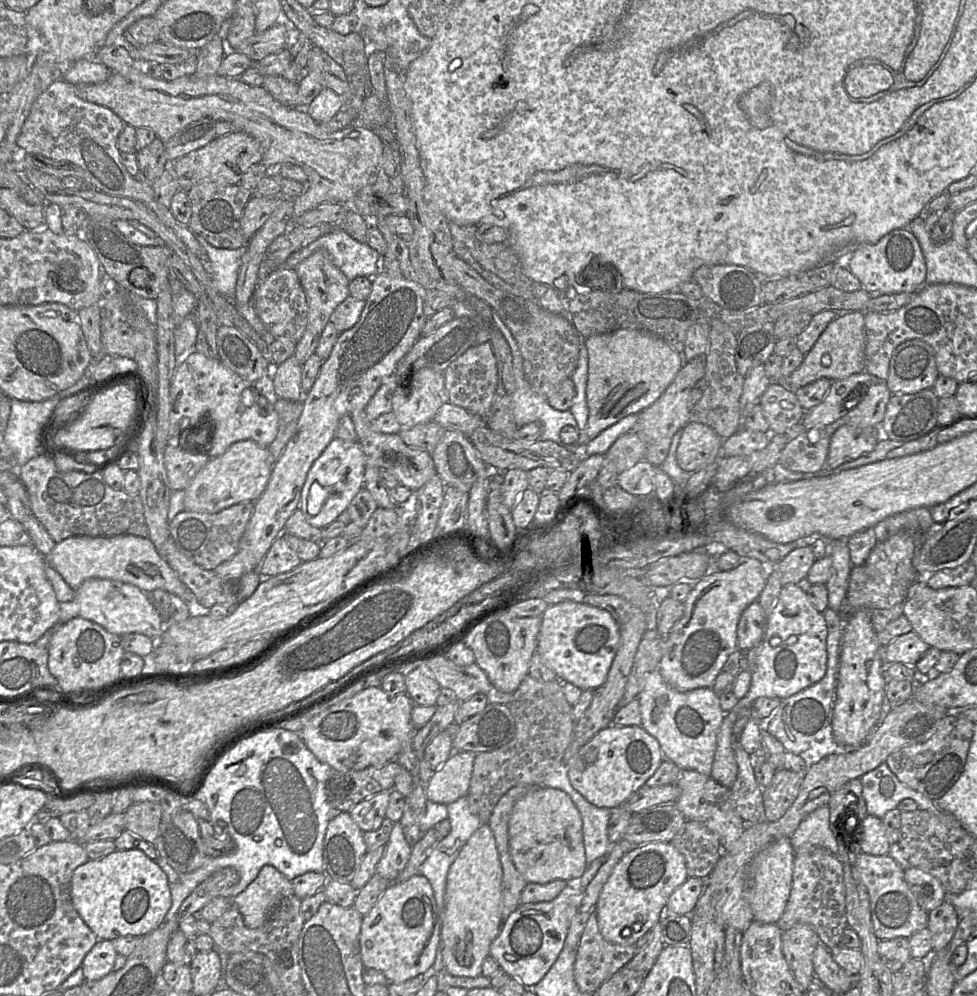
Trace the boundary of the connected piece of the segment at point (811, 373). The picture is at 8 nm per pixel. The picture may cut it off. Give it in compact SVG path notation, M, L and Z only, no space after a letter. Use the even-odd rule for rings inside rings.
M852 311L839 314L833 321L831 321L813 348L805 355L801 365L788 377L778 382L790 392L795 393L800 387L806 386L820 378L827 378L831 381L835 381L845 379L853 374L861 373L863 371L866 371L864 313L860 311Z

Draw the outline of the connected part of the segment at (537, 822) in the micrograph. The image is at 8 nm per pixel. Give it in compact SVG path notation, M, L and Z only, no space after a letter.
M540 786L520 798L509 818L508 838L512 862L527 883L569 882L580 879L587 868L582 818L562 790Z

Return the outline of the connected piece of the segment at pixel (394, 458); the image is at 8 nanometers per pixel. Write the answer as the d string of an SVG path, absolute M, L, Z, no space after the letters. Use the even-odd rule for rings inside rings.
M365 410L354 411L350 415L358 442L366 457L366 466L372 465L387 470L397 477L400 484L416 492L424 486L436 473L431 455L425 450L407 446L398 434L376 432L367 418Z

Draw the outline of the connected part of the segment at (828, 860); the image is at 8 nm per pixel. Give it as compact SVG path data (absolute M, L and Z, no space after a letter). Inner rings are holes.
M810 847L794 855L790 896L776 925L783 933L800 924L810 926L818 935L820 943L830 951L839 947L843 931L848 926L842 863L823 847Z

